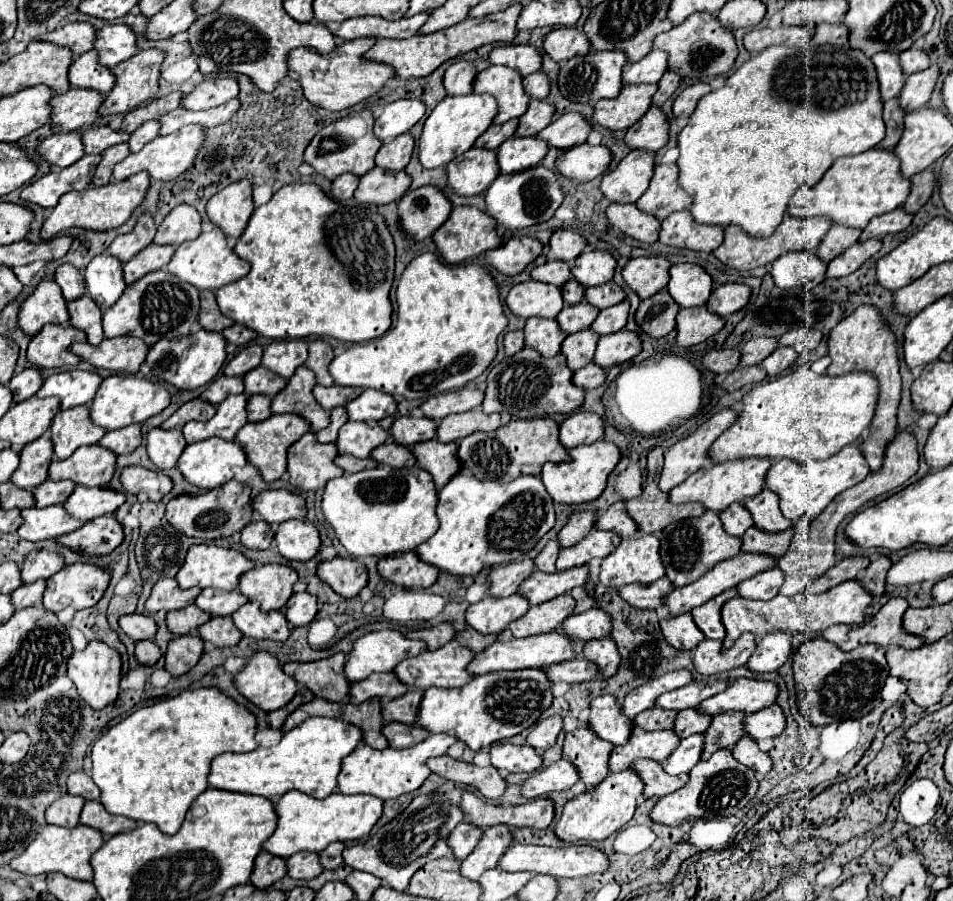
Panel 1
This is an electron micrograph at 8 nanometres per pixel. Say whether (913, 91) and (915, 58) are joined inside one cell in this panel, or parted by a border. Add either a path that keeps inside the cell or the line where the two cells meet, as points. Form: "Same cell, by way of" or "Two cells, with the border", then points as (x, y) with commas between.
Two cells, with the border (906, 76), (912, 75), (913, 73), (924, 71), (925, 69), (927, 69), (927, 67), (930, 67), (932, 64)

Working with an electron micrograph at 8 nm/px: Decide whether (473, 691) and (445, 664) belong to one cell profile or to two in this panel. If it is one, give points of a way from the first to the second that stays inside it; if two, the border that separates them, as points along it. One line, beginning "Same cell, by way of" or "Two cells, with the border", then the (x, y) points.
Two cells, with the border (424, 690), (433, 687), (438, 687), (441, 689), (459, 688), (469, 683), (469, 681), (472, 681), (474, 676)

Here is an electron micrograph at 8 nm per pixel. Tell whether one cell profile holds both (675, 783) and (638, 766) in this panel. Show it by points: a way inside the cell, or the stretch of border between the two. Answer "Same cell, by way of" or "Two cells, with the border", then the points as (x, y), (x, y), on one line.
Same cell, by way of (663, 776)

